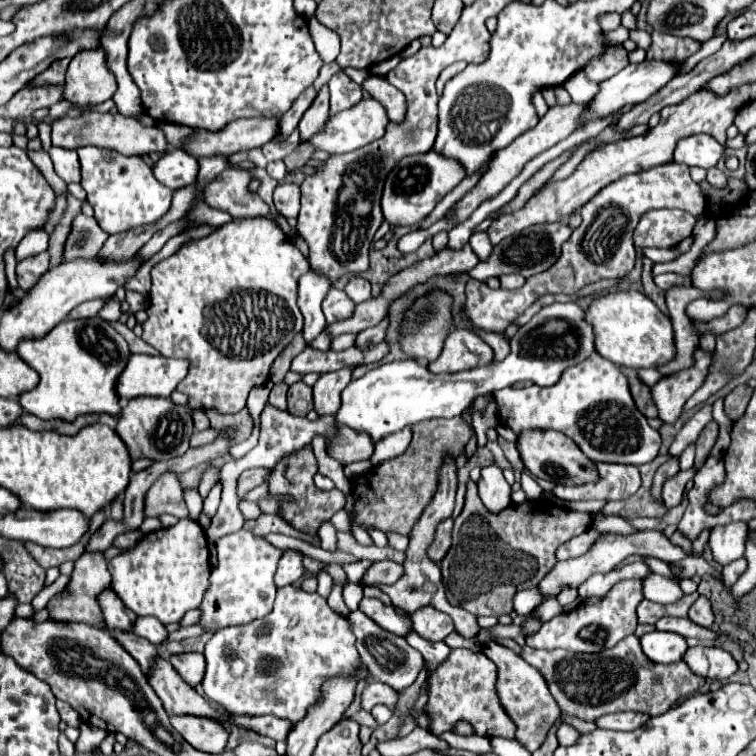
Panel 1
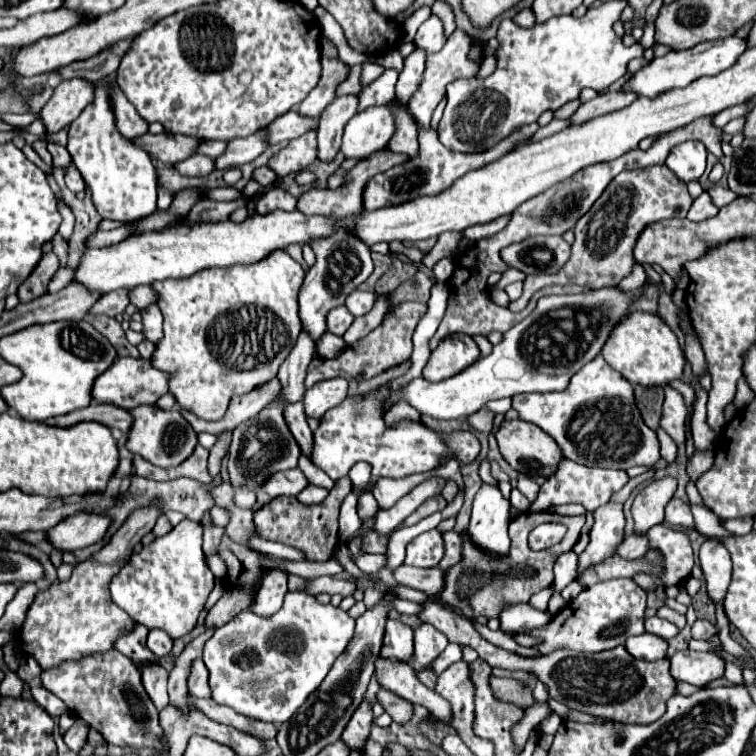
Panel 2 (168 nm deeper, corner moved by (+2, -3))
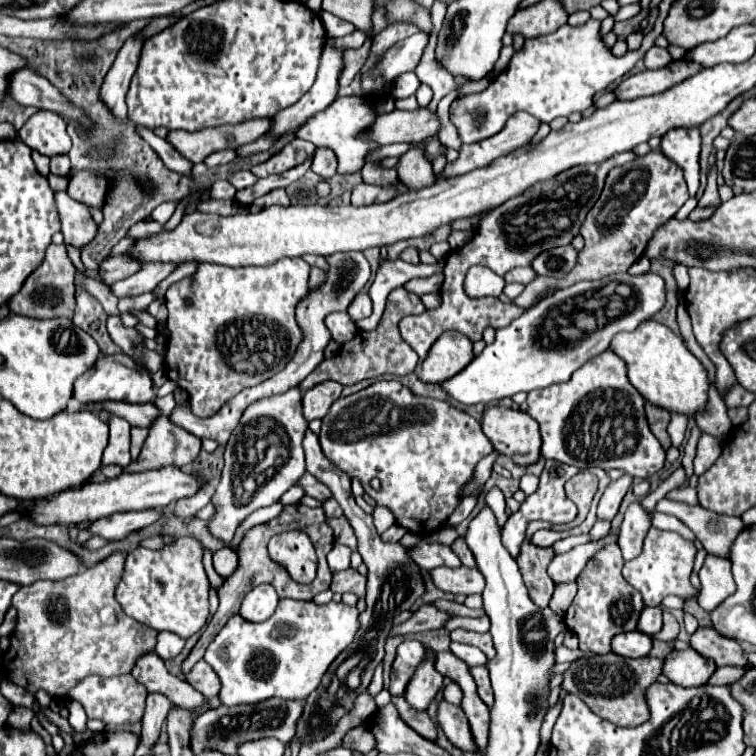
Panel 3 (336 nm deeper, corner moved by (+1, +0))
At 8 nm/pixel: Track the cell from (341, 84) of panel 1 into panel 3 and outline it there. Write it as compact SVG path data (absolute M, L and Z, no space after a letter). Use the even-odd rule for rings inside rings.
M317 148L317 150L315 150L315 156L313 156L311 170L313 170L317 176L321 176L323 180L329 180L329 178L335 174L335 170L337 170L335 154L331 154L331 150Z

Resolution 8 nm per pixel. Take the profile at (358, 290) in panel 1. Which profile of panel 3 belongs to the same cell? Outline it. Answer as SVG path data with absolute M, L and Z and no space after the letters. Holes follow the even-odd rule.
M359 292L357 296L355 296L355 300L351 302L351 306L349 306L349 316L357 322L357 320L361 320L361 318L367 318L367 316L371 316L371 300L367 298L367 294L365 292Z

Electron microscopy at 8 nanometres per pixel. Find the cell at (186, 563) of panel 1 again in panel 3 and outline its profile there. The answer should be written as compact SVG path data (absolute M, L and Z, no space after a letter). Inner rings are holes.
M177 538L163 550L137 548L125 558L125 572L117 586L117 598L123 610L137 622L157 630L189 638L199 632L209 618L209 580L203 570L203 550L193 538Z

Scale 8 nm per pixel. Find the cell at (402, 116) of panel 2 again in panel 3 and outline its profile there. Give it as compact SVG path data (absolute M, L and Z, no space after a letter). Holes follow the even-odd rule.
M409 150L407 154L403 154L397 172L399 172L399 180L409 190L421 190L437 182L431 164L423 156L423 150Z

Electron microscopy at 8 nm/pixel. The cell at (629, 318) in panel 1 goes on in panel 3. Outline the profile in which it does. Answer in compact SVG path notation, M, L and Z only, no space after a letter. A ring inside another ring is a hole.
M655 320L643 322L639 330L617 334L615 342L611 342L611 350L625 360L631 384L647 402L671 414L683 414L689 418L707 412L707 372L701 362L689 352L683 338L673 334L667 326Z

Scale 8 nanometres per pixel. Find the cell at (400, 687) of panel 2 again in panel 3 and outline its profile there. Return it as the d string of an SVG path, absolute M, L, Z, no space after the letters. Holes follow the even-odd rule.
M445 700L439 704L439 718L437 718L439 726L443 728L443 732L447 734L447 738L461 748L463 752L475 752L481 754L481 748L475 744L467 716L463 714L463 710L459 706L451 706Z

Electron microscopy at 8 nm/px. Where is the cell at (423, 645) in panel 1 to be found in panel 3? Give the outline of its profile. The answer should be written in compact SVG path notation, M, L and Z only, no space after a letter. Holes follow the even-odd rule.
M451 642L451 652L457 658L461 658L467 666L483 666L483 664L487 664L487 656L479 648L475 648L475 646Z

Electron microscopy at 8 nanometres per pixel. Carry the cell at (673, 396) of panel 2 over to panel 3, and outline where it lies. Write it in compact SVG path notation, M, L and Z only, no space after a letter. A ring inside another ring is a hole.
M673 414L667 430L669 430L669 436L671 436L671 444L675 448L681 448L683 440L685 440L685 430L687 430L687 418L683 418L681 414Z

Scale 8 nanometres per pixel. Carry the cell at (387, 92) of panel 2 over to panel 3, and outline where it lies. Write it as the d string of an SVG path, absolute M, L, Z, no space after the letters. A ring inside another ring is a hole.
M345 96L345 98L337 98L327 110L323 110L323 114L315 114L315 118L309 118L299 128L297 138L313 142L317 148L333 150L337 156L337 162L339 162L337 172L339 174L355 174L365 166L369 152L379 148L377 142L373 142L369 138L361 138L361 134L365 134L373 126L373 122L375 122L375 114L365 104L365 98Z

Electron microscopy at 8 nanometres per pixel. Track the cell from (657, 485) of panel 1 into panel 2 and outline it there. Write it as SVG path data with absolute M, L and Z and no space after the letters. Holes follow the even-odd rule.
M674 477L654 479L636 495L632 503L632 515L638 535L644 535L650 527L664 521L664 507L674 497L676 485L678 483Z

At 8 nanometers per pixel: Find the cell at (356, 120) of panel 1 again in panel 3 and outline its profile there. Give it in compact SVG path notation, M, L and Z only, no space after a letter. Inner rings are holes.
M429 108L417 110L393 110L389 114L381 114L375 120L373 130L367 132L367 138L375 138L375 142L393 144L393 142L421 142L427 140L441 130L441 122L437 112Z

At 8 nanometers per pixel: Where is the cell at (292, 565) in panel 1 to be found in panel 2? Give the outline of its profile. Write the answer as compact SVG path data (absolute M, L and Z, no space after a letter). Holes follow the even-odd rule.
M270 569L264 577L260 591L256 593L254 605L250 607L258 615L272 615L282 607L284 595L288 593L288 571L284 569Z

